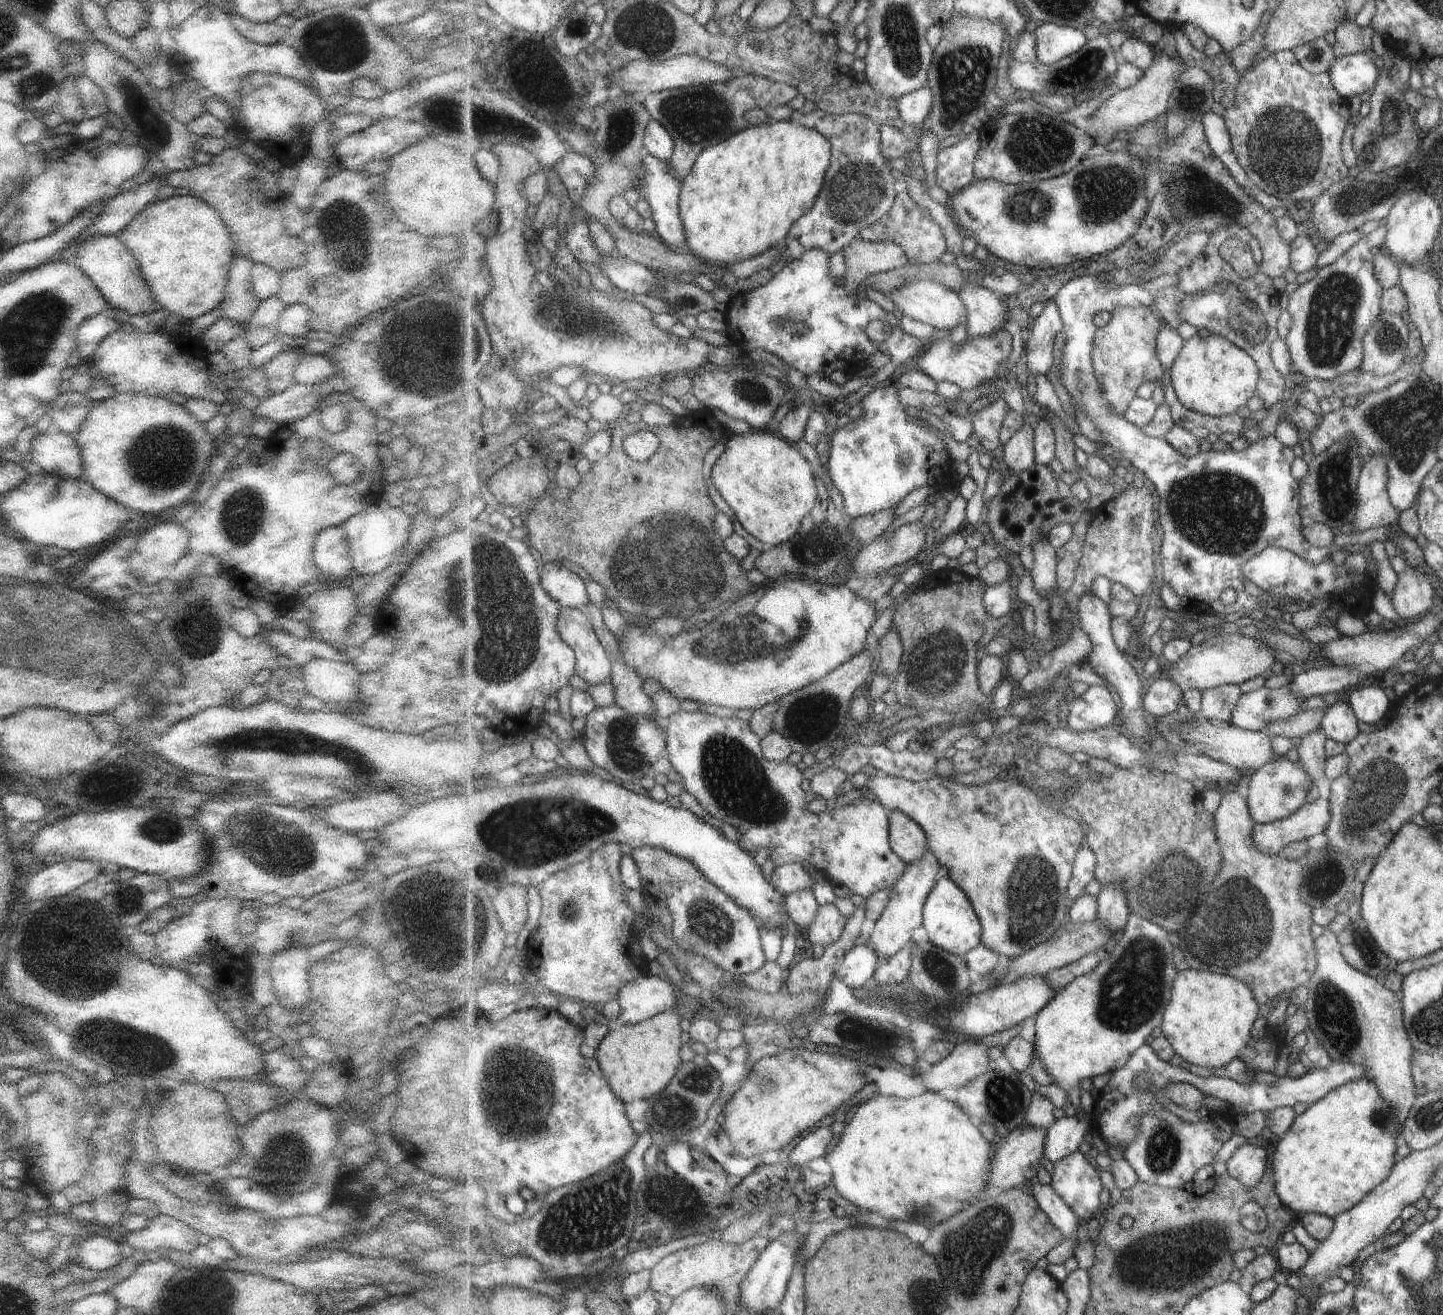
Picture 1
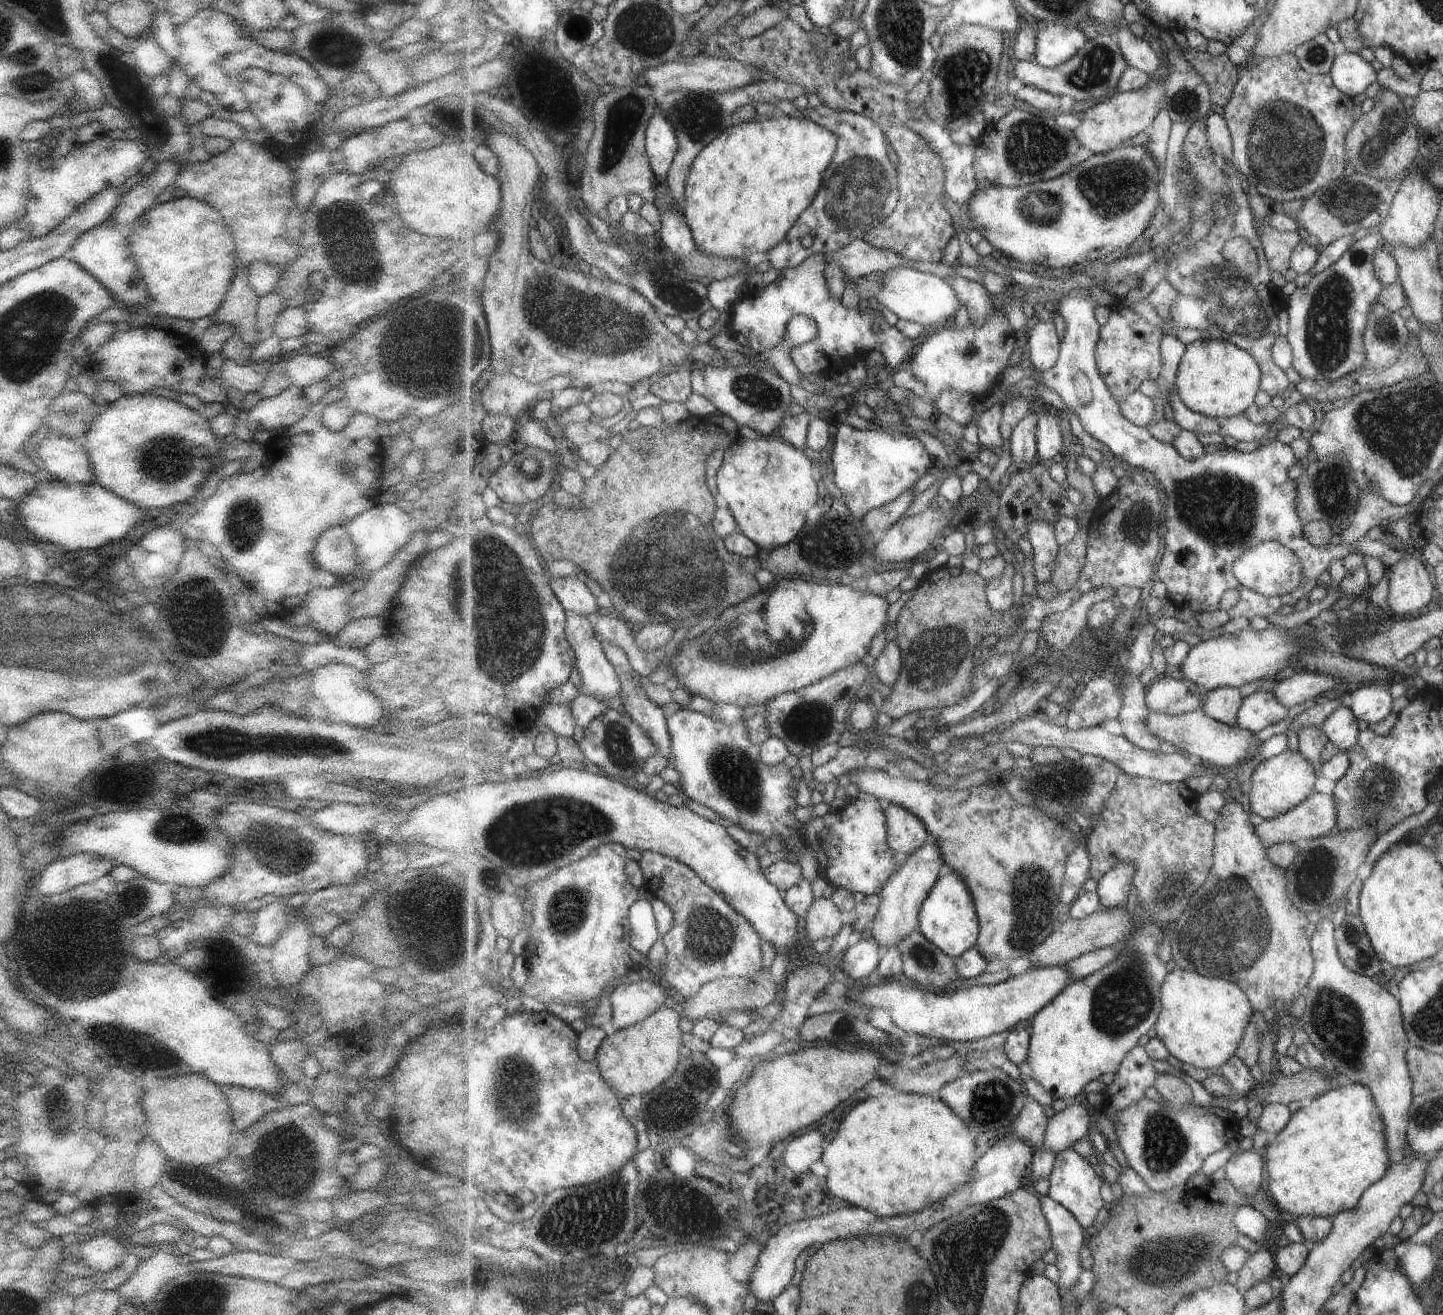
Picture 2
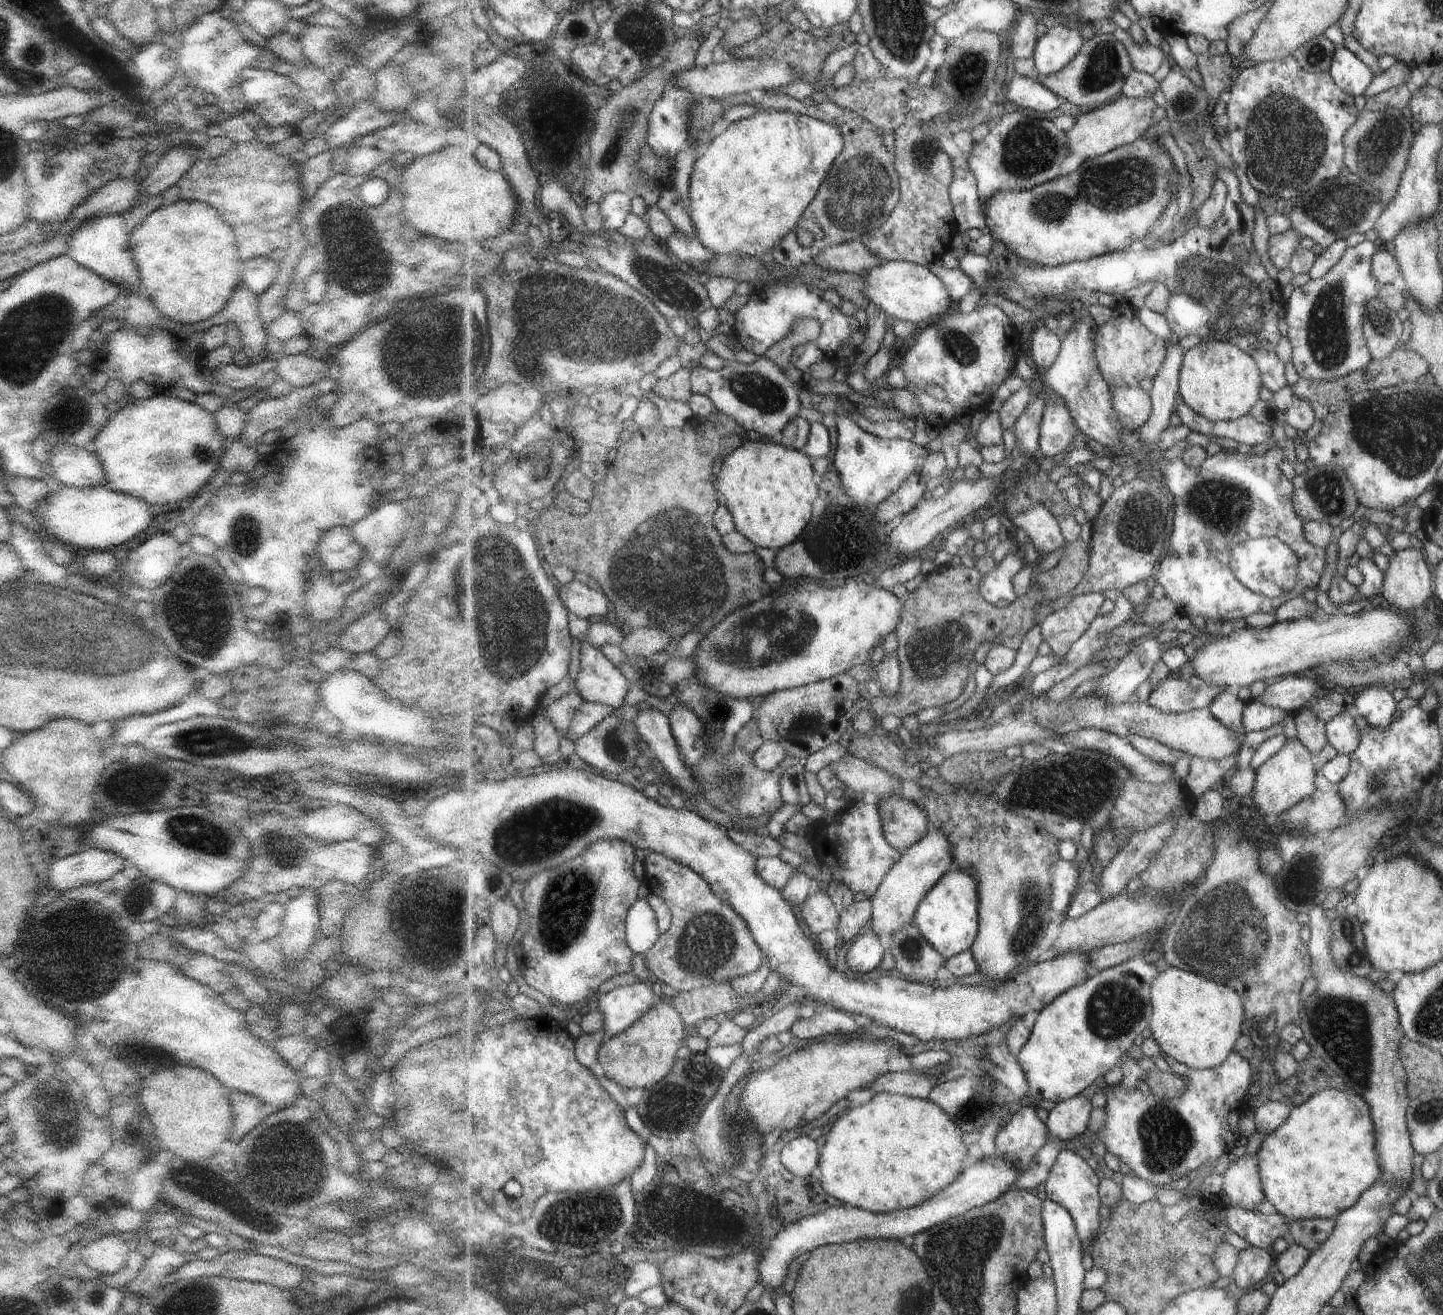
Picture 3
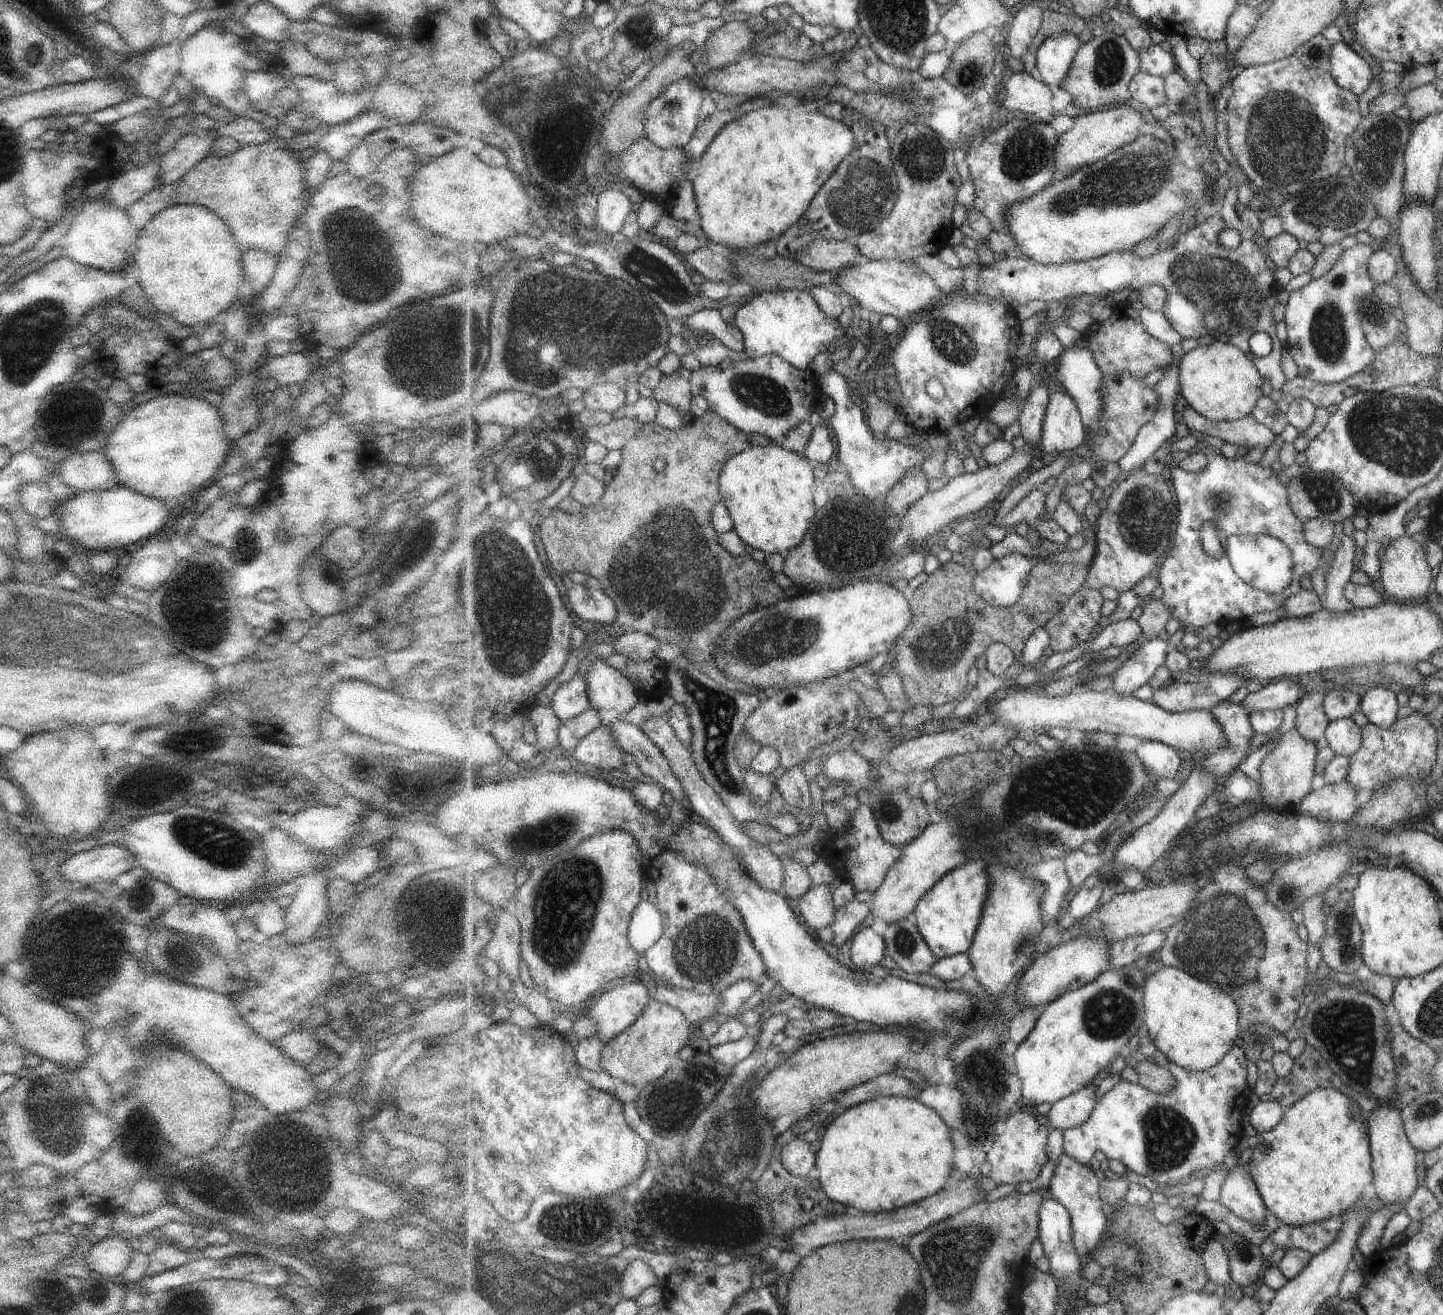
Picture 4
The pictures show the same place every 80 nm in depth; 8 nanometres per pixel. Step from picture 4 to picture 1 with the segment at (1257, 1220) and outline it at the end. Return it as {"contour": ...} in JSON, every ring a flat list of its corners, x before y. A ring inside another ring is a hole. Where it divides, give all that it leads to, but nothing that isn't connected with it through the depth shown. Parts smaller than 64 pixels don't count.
{"contour":[[1244,1143,1226,1162,1227,1172,1239,1183,1248,1188,1255,1188,1267,1172,1269,1153,1270,1148]]}

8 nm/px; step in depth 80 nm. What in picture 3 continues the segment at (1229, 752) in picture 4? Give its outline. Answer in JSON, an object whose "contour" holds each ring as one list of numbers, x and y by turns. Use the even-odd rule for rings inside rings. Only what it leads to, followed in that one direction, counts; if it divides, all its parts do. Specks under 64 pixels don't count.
{"contour":[[1236,689,1222,690,1208,708,1221,724,1237,732,1239,736,1245,736,1247,730,1243,726,1243,714,1245,714,1246,703,1239,699],[1237,754,1221,758,1221,760,1210,760,1200,757,1192,757,1190,770,1186,776,1185,785,1192,795,1197,798,1213,788,1213,784,1236,766]]}

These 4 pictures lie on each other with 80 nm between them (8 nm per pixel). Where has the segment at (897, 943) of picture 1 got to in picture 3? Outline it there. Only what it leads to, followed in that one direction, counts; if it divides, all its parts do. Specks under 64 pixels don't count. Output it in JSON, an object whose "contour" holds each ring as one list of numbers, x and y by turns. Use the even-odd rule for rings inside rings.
{"contour":[[930,826,928,834,925,834,917,845,904,851,901,860,887,872,883,883,871,898,873,931,887,940,896,934,897,930,905,929,905,926,916,920,917,910,921,902,924,902,925,896,945,877,949,866,954,864,953,842,943,830]]}

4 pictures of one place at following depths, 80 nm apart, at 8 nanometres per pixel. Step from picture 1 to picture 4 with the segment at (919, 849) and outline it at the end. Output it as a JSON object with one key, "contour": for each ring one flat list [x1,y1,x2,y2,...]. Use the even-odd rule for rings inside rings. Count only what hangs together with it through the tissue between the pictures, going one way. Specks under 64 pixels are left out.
{"contour":[[906,788,880,790,871,796,873,816,881,835,887,842,905,846,912,842,929,825,929,806,921,796,911,796]]}

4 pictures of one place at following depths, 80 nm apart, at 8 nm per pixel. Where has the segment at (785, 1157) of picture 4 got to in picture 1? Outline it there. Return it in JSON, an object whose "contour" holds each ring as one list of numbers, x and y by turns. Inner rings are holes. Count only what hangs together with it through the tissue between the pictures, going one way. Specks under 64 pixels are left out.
{"contour":[[821,1126,817,1130,813,1130,791,1150,789,1155,791,1164,803,1168,807,1162,827,1155,827,1150,835,1135,831,1126]]}

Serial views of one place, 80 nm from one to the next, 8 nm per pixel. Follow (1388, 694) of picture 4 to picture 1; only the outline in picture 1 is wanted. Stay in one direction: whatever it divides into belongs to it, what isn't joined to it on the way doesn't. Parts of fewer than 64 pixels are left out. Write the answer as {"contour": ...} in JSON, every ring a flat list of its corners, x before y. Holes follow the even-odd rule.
{"contour":[[1376,683,1355,689,1348,704,1359,721,1373,725,1380,719,1385,719,1390,703,1385,692]]}

